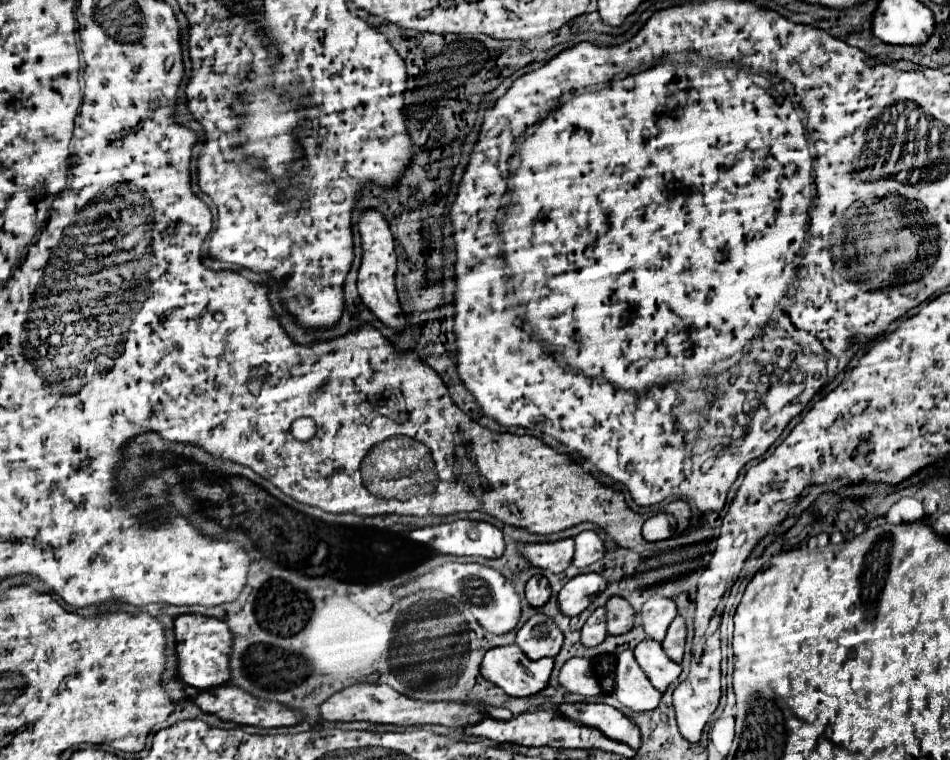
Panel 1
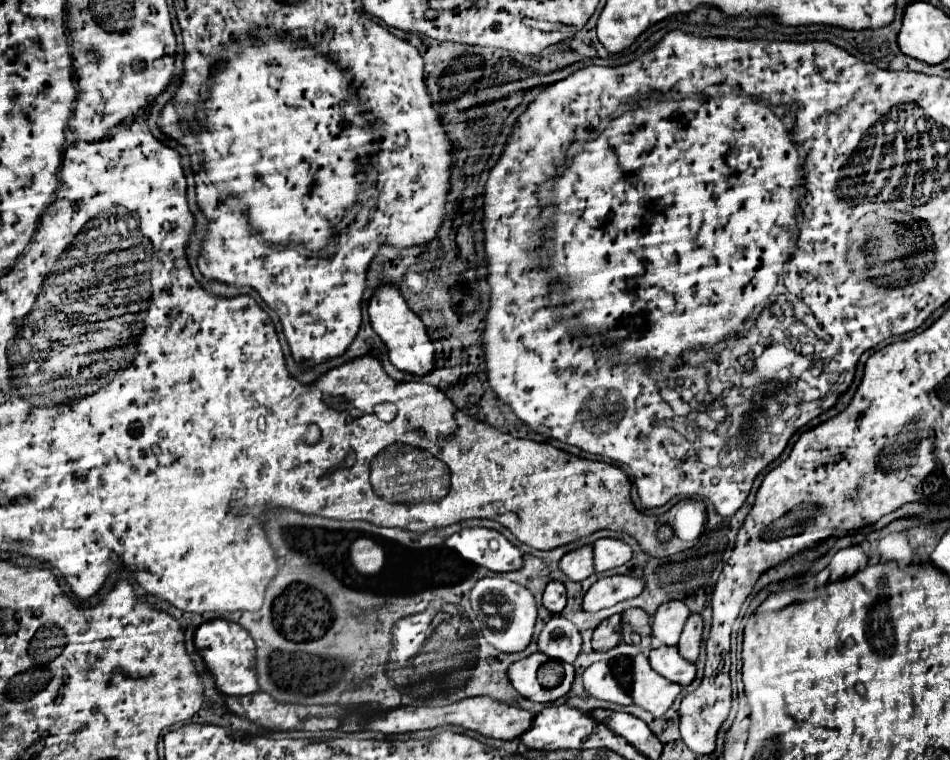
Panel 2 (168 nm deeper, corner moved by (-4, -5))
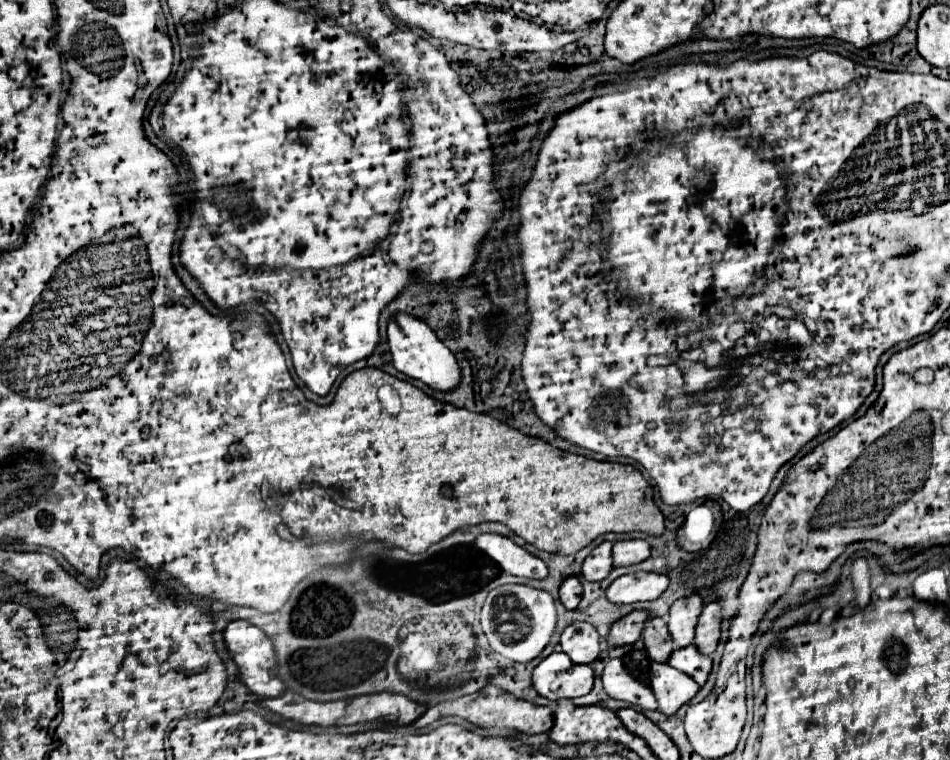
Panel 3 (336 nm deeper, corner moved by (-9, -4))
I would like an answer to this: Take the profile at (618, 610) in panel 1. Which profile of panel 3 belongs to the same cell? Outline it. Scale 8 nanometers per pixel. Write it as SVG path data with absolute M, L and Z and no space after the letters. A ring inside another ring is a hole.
M657 616L647 618L641 638L643 638L649 658L653 658L655 662L665 662L669 658L669 654L673 650L673 642L669 638L667 624L661 618L657 618Z

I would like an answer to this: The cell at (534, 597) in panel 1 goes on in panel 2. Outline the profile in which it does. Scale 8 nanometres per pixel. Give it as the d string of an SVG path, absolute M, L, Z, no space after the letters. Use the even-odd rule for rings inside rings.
M550 581L544 591L544 607L552 613L562 613L566 605L566 587L560 581Z

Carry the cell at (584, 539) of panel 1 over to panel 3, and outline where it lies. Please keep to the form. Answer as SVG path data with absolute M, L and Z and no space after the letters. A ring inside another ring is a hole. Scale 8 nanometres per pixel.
M619 540L613 542L613 566L633 566L649 558L651 546L645 540Z

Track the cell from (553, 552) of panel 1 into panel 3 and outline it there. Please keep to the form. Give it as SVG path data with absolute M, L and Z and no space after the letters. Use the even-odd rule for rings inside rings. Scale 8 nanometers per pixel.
M603 542L583 560L581 574L583 574L585 580L597 582L597 580L603 580L609 574L611 566L613 566L613 562L611 562L611 542Z

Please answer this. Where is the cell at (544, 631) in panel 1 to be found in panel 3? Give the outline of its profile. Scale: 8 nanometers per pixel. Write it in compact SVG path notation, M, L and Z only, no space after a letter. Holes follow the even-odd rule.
M573 622L561 632L557 648L563 650L575 664L589 664L601 652L601 638L591 624Z

